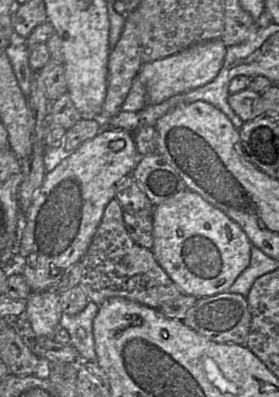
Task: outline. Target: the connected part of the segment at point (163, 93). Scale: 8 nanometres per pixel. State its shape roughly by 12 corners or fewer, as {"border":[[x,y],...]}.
{"border":[[197,43],[143,64],[147,104],[213,81],[227,47]]}

